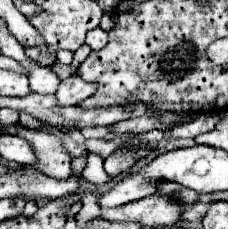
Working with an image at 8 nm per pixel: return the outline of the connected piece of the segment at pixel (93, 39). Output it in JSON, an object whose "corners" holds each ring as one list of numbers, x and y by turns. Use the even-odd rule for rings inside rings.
{"corners":[[98,25,94,27,88,35,86,35,86,43,96,51,96,49,102,49,106,43,108,43,108,33]]}

